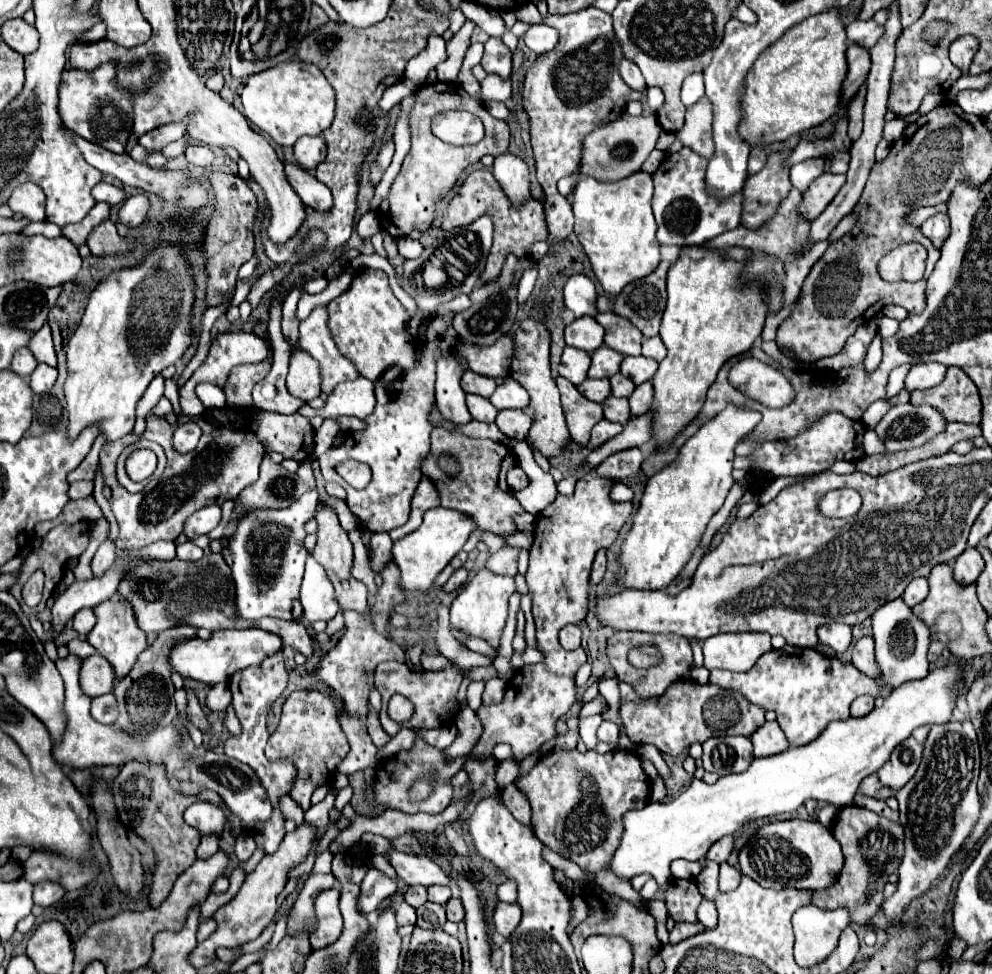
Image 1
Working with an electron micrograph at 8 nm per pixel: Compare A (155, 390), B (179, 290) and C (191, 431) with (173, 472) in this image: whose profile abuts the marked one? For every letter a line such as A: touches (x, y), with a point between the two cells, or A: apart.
A: touches (145, 423)
B: touches (119, 438)
C: touches (188, 451)

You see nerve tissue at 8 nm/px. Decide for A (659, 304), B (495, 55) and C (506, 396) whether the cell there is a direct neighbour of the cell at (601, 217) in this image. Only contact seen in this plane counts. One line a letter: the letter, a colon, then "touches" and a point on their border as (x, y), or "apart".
A: touches (636, 279)
B: apart
C: apart

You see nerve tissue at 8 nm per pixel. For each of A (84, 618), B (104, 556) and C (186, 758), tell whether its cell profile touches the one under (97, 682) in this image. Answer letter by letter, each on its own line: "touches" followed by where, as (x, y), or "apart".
A: apart
B: apart
C: touches (79, 683)

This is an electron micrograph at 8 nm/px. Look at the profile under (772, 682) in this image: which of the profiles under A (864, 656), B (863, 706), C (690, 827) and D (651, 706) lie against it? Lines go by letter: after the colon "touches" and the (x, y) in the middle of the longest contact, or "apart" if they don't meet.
A: touches (863, 672)
B: touches (858, 697)
C: touches (820, 733)
D: touches (741, 693)

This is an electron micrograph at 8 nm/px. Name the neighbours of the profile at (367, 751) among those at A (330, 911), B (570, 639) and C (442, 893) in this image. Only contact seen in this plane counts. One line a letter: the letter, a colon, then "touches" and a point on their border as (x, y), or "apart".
A: apart
B: apart
C: apart

